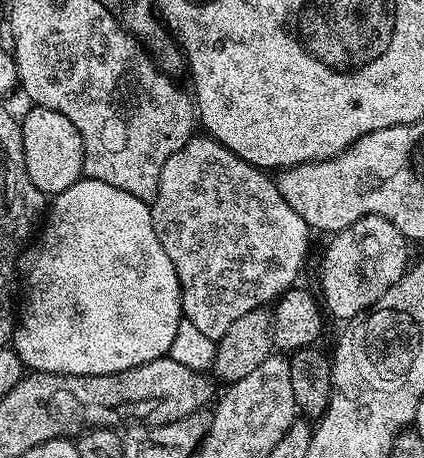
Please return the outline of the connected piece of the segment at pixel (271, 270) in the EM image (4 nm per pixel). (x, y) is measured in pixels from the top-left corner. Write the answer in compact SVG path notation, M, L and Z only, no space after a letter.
M195 134L189 142L185 142L185 146L181 146L181 150L177 150L177 154L173 154L173 158L169 158L169 162L165 162L165 170L161 170L161 182L157 186L157 198L150 201L153 230L157 230L157 238L161 238L165 254L169 254L169 262L173 262L173 270L177 270L184 317L193 322L193 326L197 326L201 334L216 342L222 338L225 330L229 330L229 326L233 326L233 322L237 322L237 318L241 318L241 314L249 314L254 308L261 308L278 300L282 292L286 292L298 281L295 279L298 278L299 271L307 260L309 229L305 218L301 218L301 214L297 214L297 210L293 210L293 206L289 206L289 202L281 198L278 183L267 176L270 175L264 169L245 163L241 158L237 158L237 154L233 154L225 145L218 144L210 136Z

